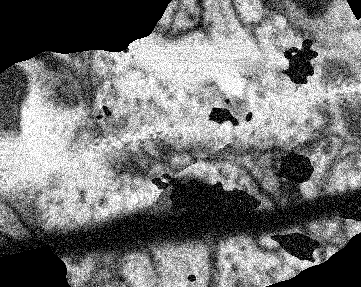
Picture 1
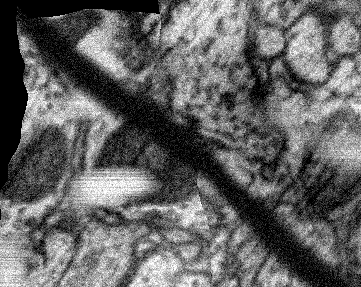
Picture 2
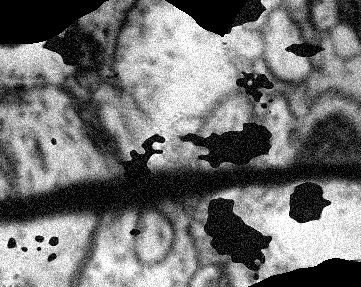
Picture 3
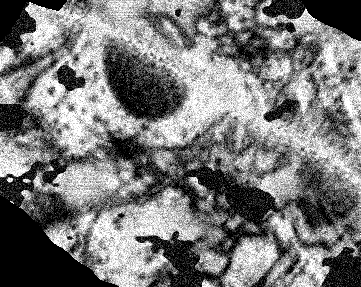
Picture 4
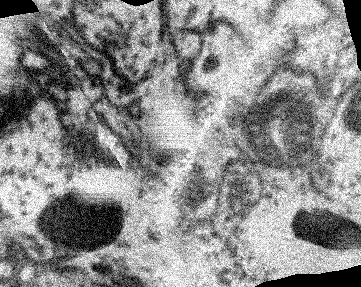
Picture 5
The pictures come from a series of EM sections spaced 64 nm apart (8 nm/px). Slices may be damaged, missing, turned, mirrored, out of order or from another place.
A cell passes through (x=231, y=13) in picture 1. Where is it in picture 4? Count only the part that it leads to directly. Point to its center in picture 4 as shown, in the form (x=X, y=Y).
(x=252, y=257)

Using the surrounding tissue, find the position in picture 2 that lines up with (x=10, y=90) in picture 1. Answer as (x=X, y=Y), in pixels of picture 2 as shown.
(x=86, y=25)

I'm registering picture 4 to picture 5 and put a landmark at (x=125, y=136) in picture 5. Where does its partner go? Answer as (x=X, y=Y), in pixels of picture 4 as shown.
(x=195, y=154)

